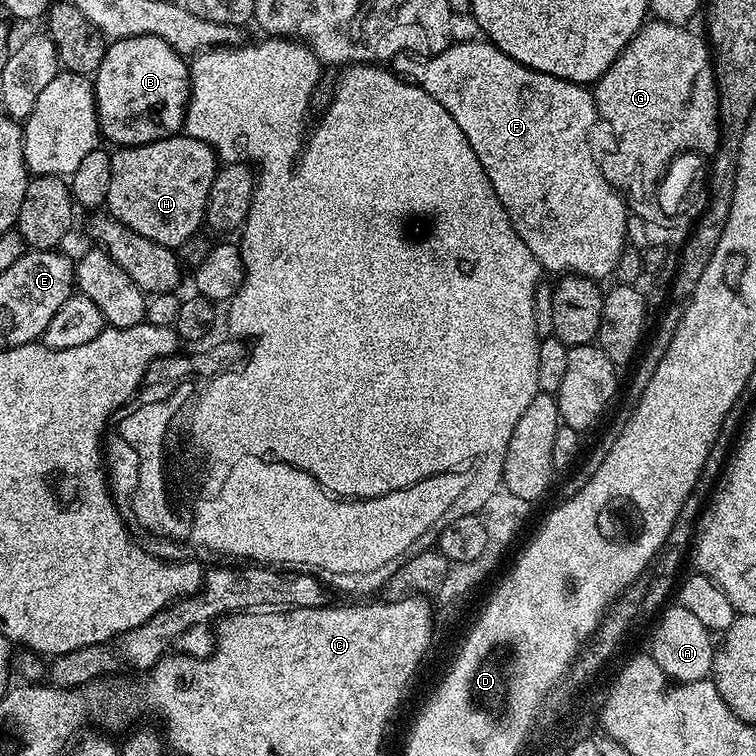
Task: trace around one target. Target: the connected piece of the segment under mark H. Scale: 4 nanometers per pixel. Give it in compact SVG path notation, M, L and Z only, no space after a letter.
M177 134L153 144L117 147L111 158L106 205L112 211L111 219L173 250L201 231L210 186L218 171L218 157L209 144Z

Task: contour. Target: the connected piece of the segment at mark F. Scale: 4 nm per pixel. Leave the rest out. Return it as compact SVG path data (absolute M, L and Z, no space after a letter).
M484 38L479 39L464 40L461 44L449 43L448 47L443 48L438 54L427 57L421 63L424 65L421 66L420 77L418 77L420 88L426 90L426 94L430 94L430 98L442 102L442 106L446 106L446 110L450 110L450 118L454 118L454 122L458 122L458 126L462 126L462 134L466 134L466 142L470 142L478 162L482 162L482 170L486 170L486 174L490 178L490 186L494 186L494 194L498 194L498 198L506 210L508 223L514 226L518 238L522 238L522 242L526 242L526 246L530 246L530 254L534 254L534 258L545 273L587 276L588 279L597 282L603 281L603 276L611 277L616 271L620 253L626 247L624 239L628 236L630 213L627 204L624 203L624 197L604 177L604 171L600 168L600 160L592 153L592 127L598 124L595 95L585 85L572 84L569 80L554 78L550 74L542 74L534 71L533 68L522 66L514 58L507 56L501 48L497 48L495 44Z

